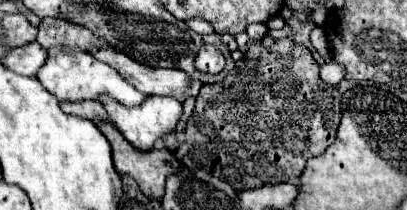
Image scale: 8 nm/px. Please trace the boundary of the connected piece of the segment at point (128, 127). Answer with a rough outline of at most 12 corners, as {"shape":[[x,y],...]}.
{"shape":[[100,96],[110,122],[140,150],[176,128],[182,104],[146,96],[128,108]]}

